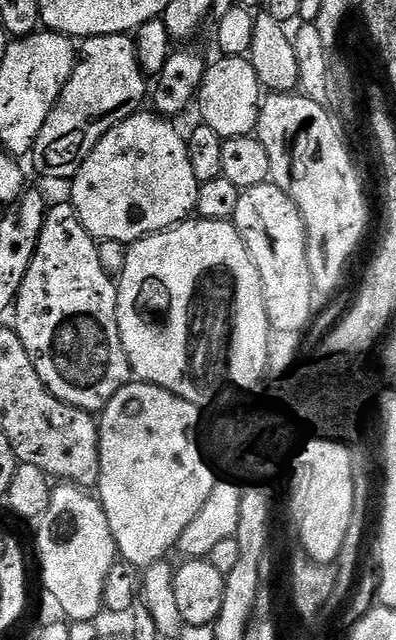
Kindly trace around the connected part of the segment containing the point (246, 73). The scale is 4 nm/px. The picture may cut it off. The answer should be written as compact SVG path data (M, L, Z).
M223 55L207 68L199 86L197 108L202 126L214 129L223 139L252 134L259 126L259 109L264 98L264 88L259 86L257 69L250 58L242 55Z

